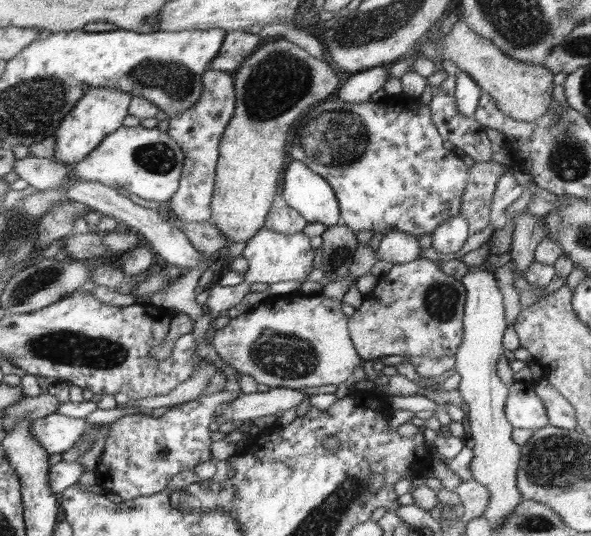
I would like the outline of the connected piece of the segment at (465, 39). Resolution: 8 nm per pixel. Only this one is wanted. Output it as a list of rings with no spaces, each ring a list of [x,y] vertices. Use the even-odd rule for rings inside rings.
[[[461,19],[459,22],[456,22],[452,29],[447,34],[442,34],[440,32],[440,26],[437,26],[439,29],[435,29],[433,32],[433,35],[431,35],[426,40],[423,40],[422,43],[419,44],[419,53],[422,54],[422,56],[429,57],[433,60],[441,60],[441,59],[448,59],[451,60],[451,62],[455,62],[457,65],[457,68],[463,72],[466,72],[467,74],[470,74],[473,77],[473,80],[477,82],[477,84],[482,88],[483,91],[485,91],[487,94],[491,95],[491,98],[496,102],[497,109],[501,111],[501,113],[507,115],[507,117],[511,119],[515,119],[519,122],[533,122],[537,117],[541,117],[541,115],[545,115],[547,113],[547,109],[549,109],[550,104],[554,101],[553,99],[553,87],[554,87],[554,74],[545,66],[539,65],[539,64],[527,64],[526,62],[519,62],[518,60],[515,60],[514,58],[510,58],[510,56],[507,56],[504,52],[501,52],[494,44],[491,44],[489,40],[486,38],[482,38],[482,36],[479,36],[476,32],[473,32],[467,24],[465,24]]]

